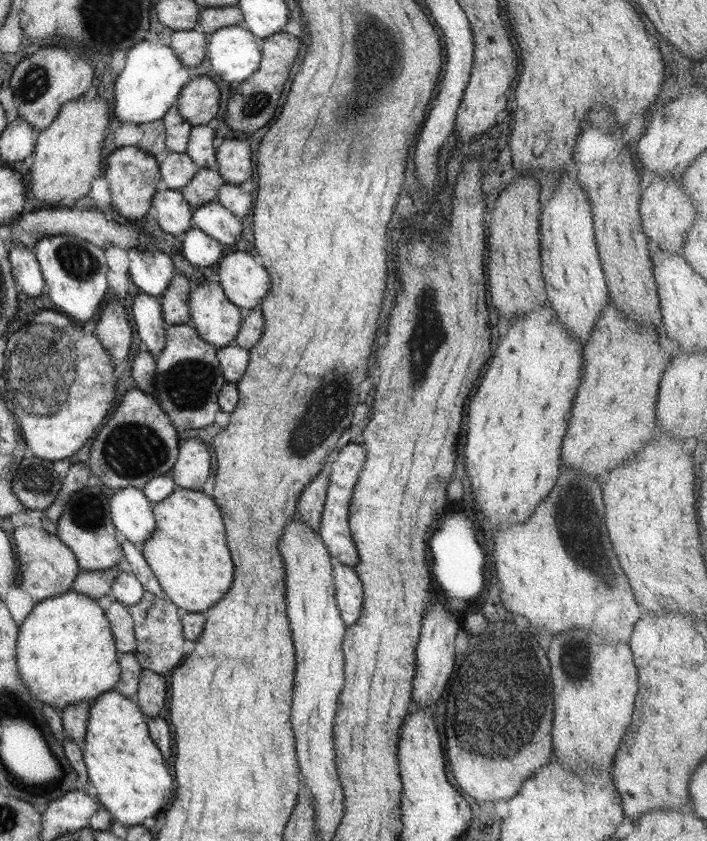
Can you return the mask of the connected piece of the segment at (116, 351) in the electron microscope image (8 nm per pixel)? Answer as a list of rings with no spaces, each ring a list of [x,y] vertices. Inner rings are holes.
[[[116,297],[116,300],[104,306],[104,312],[100,312],[93,332],[100,345],[108,350],[114,365],[124,362],[132,346],[132,326],[126,316],[126,309],[120,306],[120,299]]]

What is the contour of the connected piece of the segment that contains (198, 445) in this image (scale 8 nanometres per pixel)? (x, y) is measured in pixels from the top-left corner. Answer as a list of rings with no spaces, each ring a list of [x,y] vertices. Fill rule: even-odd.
[[[198,438],[180,442],[176,462],[170,470],[177,487],[202,491],[202,486],[212,472],[210,447]]]

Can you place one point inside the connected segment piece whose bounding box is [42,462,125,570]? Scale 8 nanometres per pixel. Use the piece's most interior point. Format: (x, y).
(79, 515)

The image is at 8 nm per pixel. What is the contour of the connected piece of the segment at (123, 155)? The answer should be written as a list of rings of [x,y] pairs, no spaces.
[[[134,146],[116,148],[106,158],[106,168],[103,169],[103,176],[108,180],[111,204],[116,210],[129,221],[140,221],[144,219],[152,206],[157,182],[160,180],[160,167],[152,154]]]

